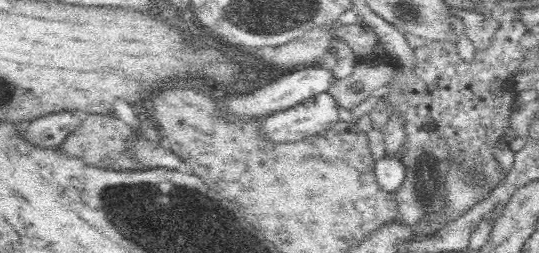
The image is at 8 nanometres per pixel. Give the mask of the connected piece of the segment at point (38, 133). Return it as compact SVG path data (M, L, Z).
M57 112L47 114L33 120L27 128L23 126L22 135L31 144L43 148L59 148L65 136L71 134L79 126L81 120L75 112Z

